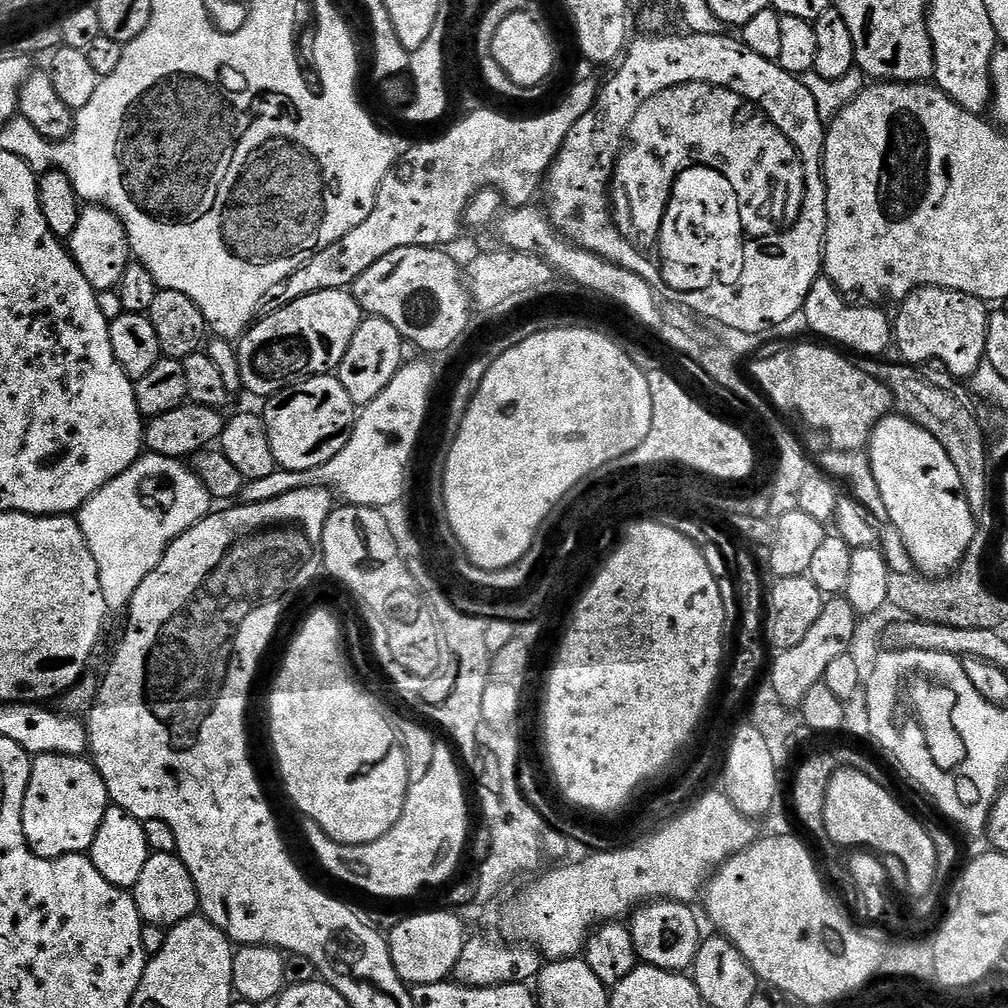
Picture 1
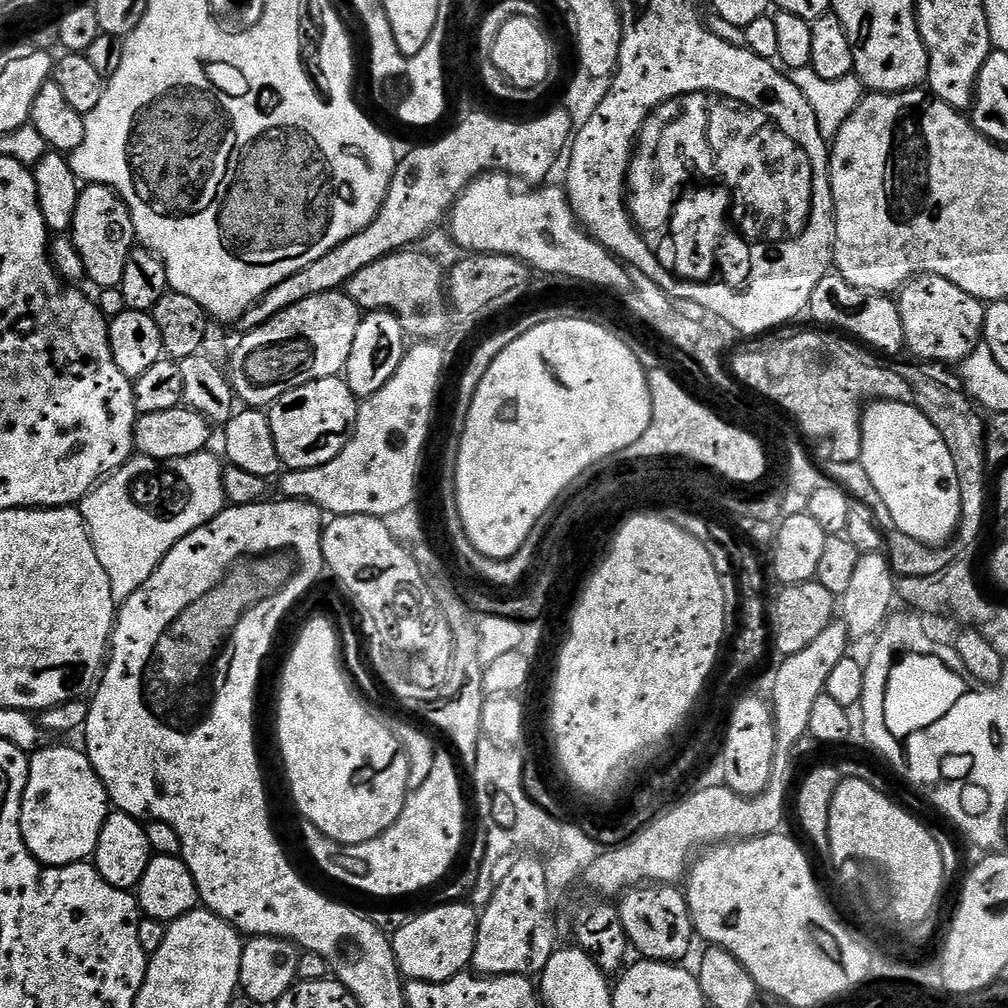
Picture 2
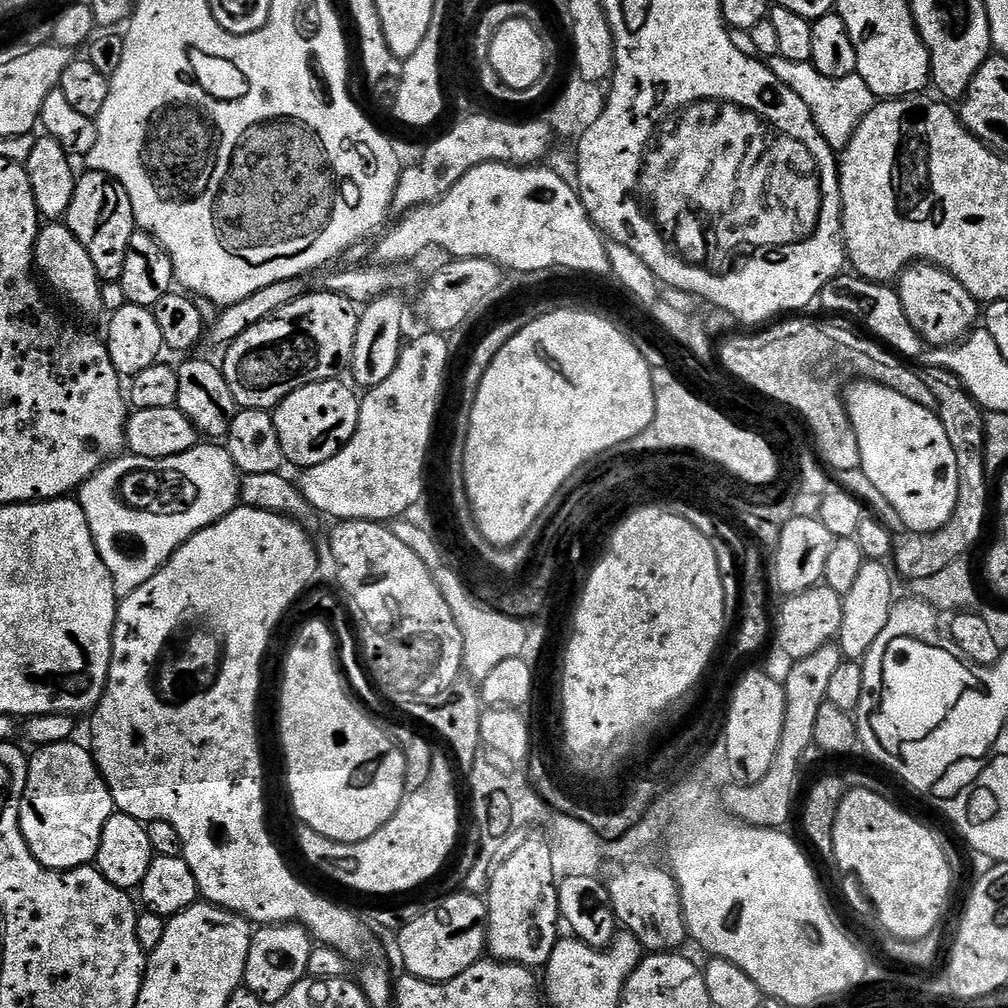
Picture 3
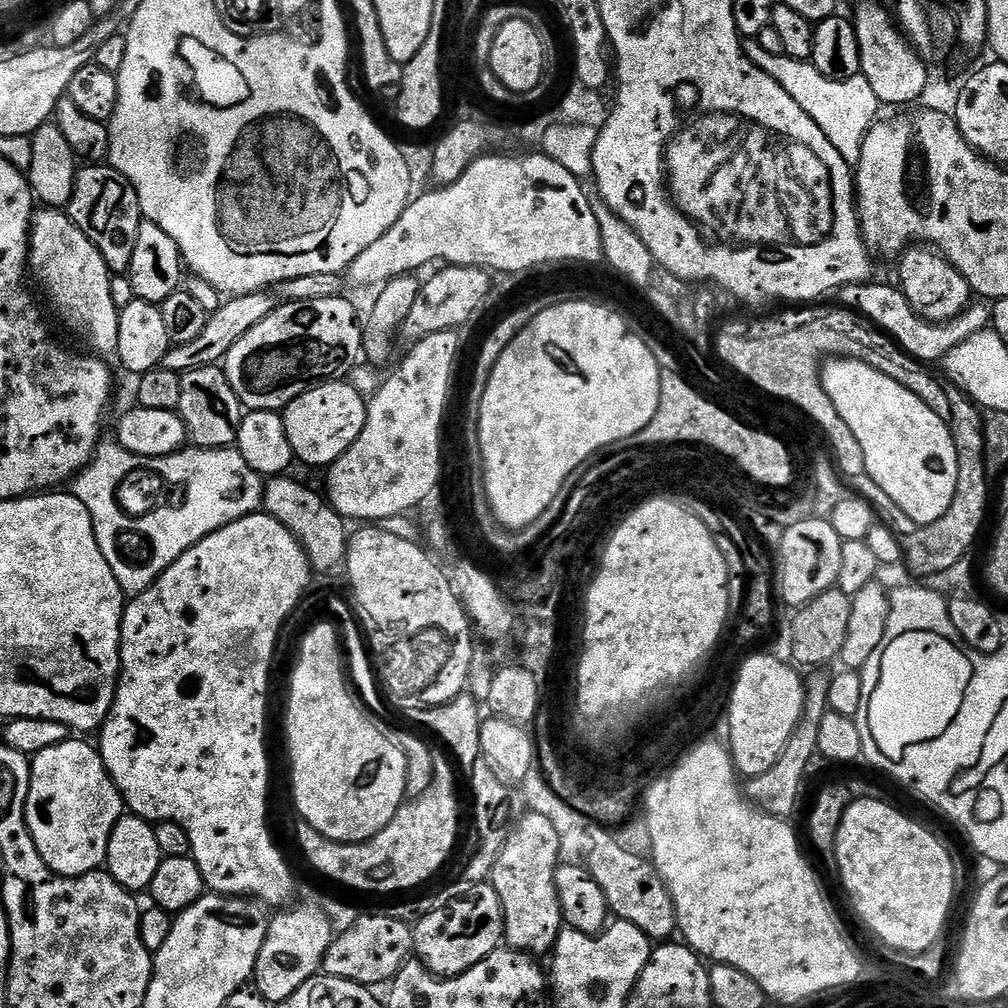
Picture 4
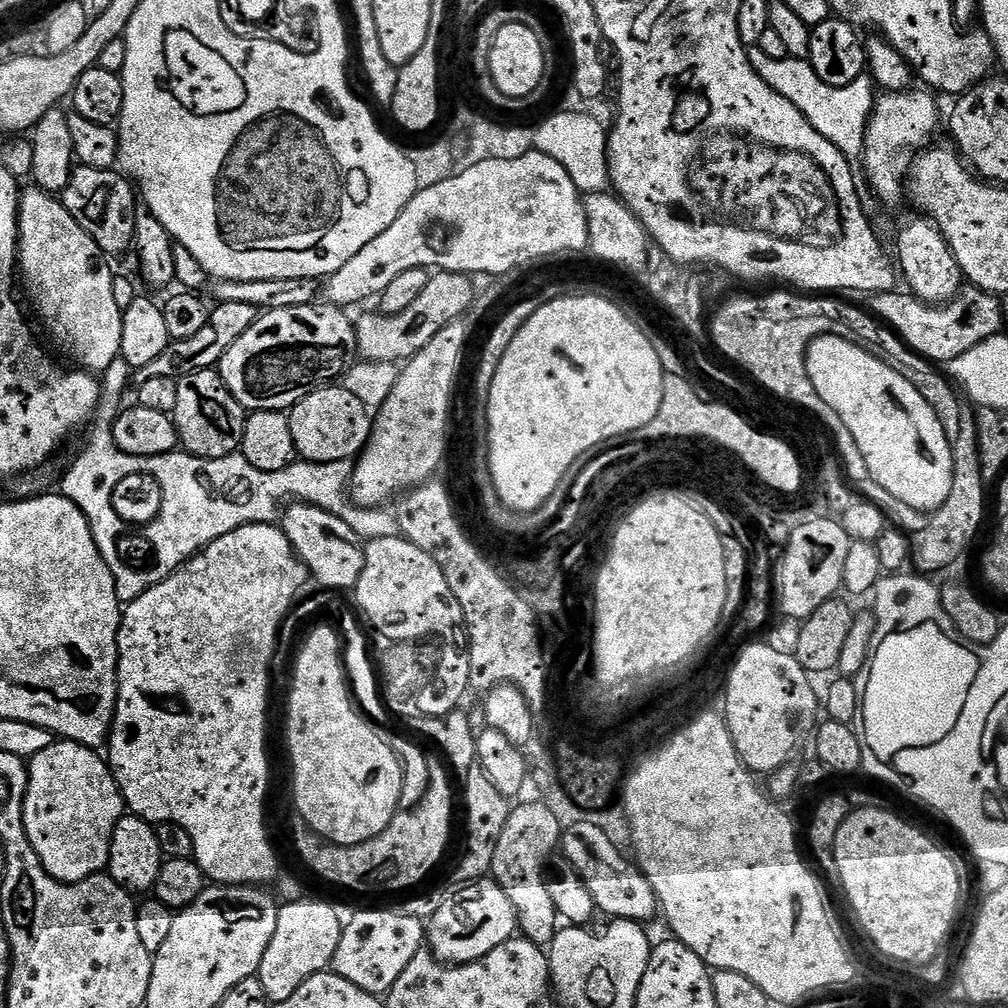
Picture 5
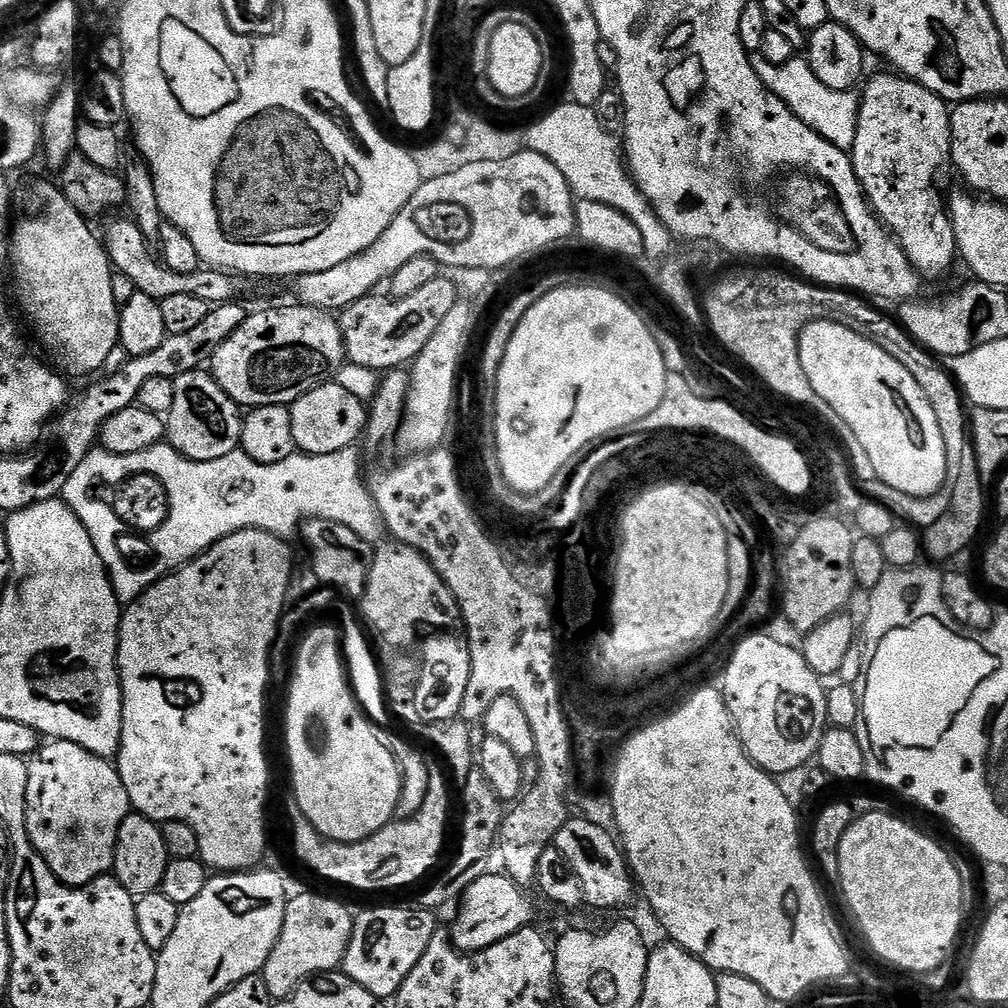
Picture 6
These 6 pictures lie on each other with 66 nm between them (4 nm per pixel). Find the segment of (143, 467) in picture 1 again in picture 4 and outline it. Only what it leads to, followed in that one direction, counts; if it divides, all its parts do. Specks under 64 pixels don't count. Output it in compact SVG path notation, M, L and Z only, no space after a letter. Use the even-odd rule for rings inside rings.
M104 442L97 447L96 455L93 456L88 467L83 468L75 477L75 484L74 495L80 499L82 506L86 506L86 510L90 510L98 546L102 550L102 554L106 554L106 562L110 562L110 570L114 570L114 578L118 578L120 589L124 591L125 597L131 598L139 596L141 592L148 589L174 561L182 558L182 554L186 554L186 550L195 546L203 536L214 534L218 530L222 530L222 526L257 511L264 499L265 481L254 470L250 470L250 466L246 466L240 451L234 446L230 448L188 446L162 458L146 458L130 454L118 443L109 442L107 444ZM144 464L152 466L156 472L164 470L164 506L160 508L160 512L156 512L154 516L150 516L146 520L126 520L112 502L112 490L122 474L126 474L130 468L144 466ZM118 530L142 530L142 536L156 548L156 552L114 552L112 540Z

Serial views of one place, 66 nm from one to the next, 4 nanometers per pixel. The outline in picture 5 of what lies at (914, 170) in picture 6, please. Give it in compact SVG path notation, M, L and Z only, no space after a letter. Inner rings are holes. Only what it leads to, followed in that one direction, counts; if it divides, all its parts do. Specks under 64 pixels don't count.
M923 90L924 92L916 91L884 92L877 95L875 97L872 116L868 120L862 167L864 166L864 172L868 175L869 186L880 195L880 200L884 204L896 204L900 199L902 201L905 199L906 177L909 168L912 167L912 161L917 153L927 149L933 143L932 135L935 134L936 127L942 124L942 116L940 120L940 108L936 105L935 100L937 97L928 90ZM927 218L908 220L900 228L896 236L898 256L898 272L906 283L907 291L917 300L925 300L928 304L946 304L953 300L961 288L965 287L964 272L958 266L942 230Z

